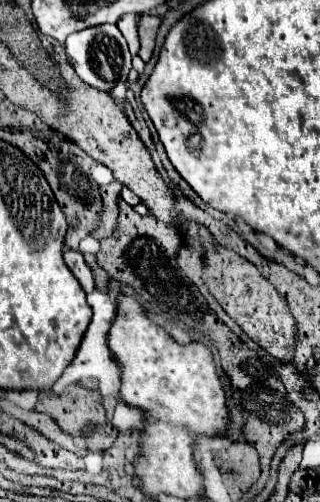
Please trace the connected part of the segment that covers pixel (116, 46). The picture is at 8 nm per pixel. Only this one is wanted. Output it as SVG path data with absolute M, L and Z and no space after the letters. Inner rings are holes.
M97 25L85 31L77 31L67 37L65 51L69 61L73 63L77 75L87 83L101 91L111 91L119 81L127 79L131 69L131 53L127 49L127 41L115 25Z

